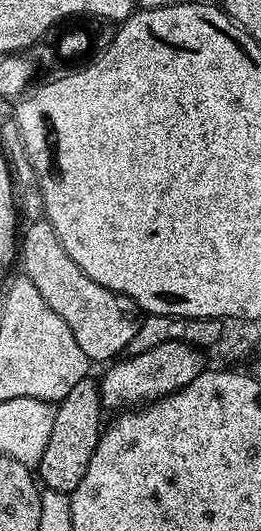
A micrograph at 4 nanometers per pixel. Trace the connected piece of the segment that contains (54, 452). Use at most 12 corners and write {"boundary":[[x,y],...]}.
{"boundary":[[98,381],[60,400],[35,472],[70,493],[101,441]]}

